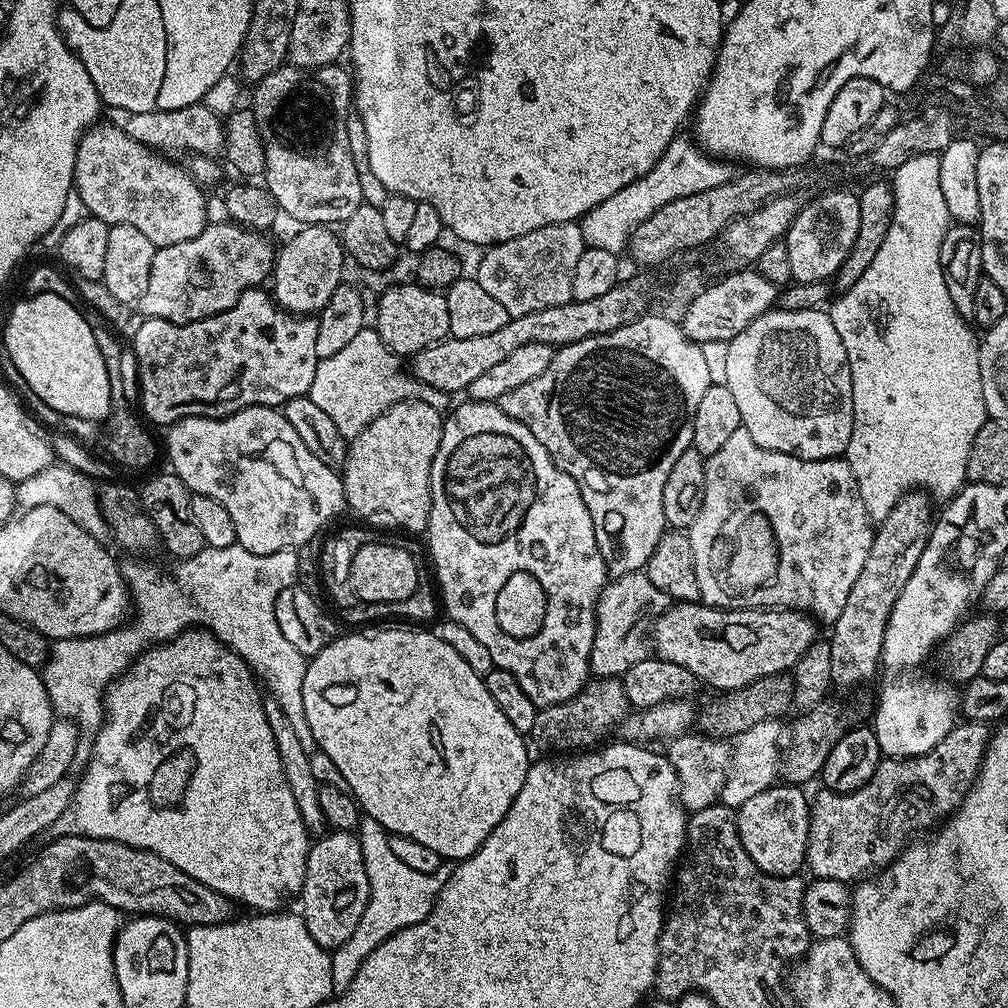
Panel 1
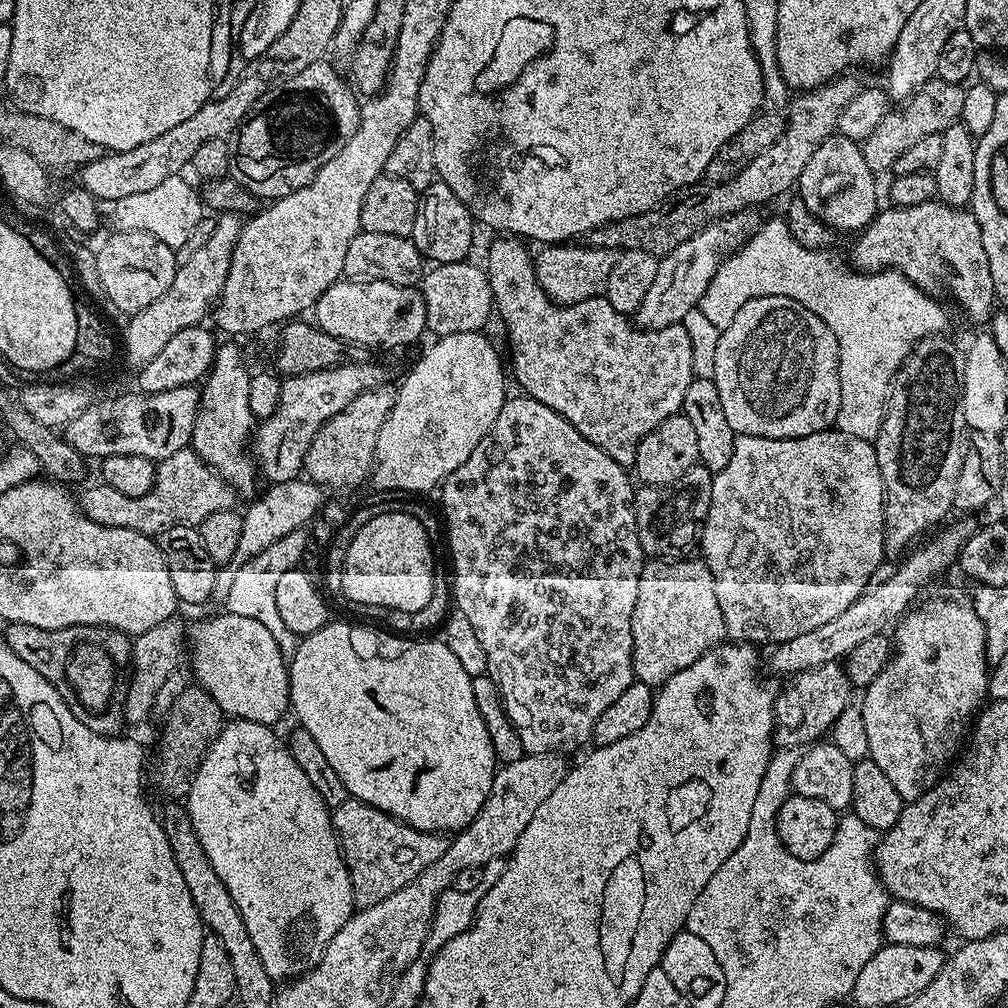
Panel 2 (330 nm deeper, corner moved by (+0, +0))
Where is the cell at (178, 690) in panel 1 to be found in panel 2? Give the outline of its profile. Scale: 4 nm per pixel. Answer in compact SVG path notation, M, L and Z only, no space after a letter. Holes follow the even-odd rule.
M229 719L196 767L186 807L194 834L198 834L210 866L230 890L266 974L274 982L287 982L309 972L313 961L322 958L330 938L352 917L354 905L348 867L340 853L331 811L322 802L322 794L310 786L310 778L302 774L298 762L294 762L287 743L272 732L267 724Z

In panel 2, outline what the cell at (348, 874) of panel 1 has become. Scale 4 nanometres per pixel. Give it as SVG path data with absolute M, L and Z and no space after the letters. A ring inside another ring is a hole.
M346 799L342 806L331 809L331 814L340 853L348 867L352 902L357 909L369 908L390 898L390 894L414 882L430 862L438 862L446 854L448 840L441 833L412 828L361 800Z

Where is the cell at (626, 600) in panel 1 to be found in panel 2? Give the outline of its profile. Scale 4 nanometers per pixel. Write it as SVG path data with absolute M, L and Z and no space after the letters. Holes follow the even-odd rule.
M703 559L652 560L645 563L638 578L638 602L634 602L632 619L632 675L641 684L659 686L666 683L678 670L694 666L698 658L725 639L722 606L718 606L718 594L714 594L714 578Z

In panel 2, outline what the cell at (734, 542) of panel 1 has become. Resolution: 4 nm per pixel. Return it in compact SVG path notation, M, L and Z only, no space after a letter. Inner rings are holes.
M827 428L818 434L806 434L802 438L762 438L761 436L737 435L734 442L734 454L730 454L730 462L721 472L712 477L712 497L710 510L706 514L702 531L698 537L698 548L702 553L704 564L714 578L714 594L718 594L718 606L722 606L724 630L729 641L737 644L775 646L790 638L798 638L798 634L806 634L831 622L858 599L868 588L870 574L885 563L884 555L884 483L878 470L876 445L871 440L854 438L854 434L846 434L839 430Z

